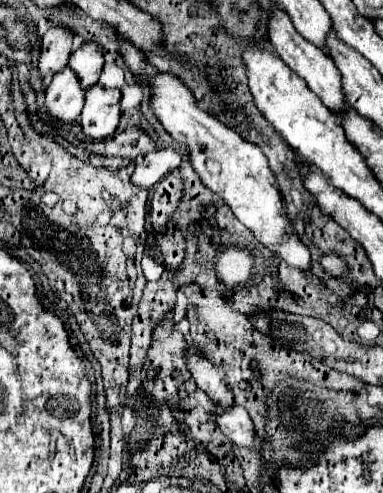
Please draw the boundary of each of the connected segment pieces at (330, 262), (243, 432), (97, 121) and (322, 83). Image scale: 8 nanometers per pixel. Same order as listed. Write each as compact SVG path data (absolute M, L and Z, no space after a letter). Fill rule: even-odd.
M324 254L322 266L324 266L324 270L326 270L328 274L334 274L334 276L342 276L342 274L346 272L344 260L342 260L340 256L336 256L336 254Z
M234 406L230 410L216 408L216 416L218 416L220 430L232 444L236 444L238 448L248 448L248 450L256 446L258 436L256 436L254 422L242 406Z
M98 84L86 90L80 126L86 136L94 140L108 138L116 132L120 122L120 90L100 88Z
M278 6L274 8L274 16L270 18L268 28L270 28L268 32L270 42L274 50L278 52L278 56L308 84L308 88L322 100L326 108L330 108L334 114L344 114L344 110L348 110L348 102L346 102L346 96L342 94L342 76L338 74L334 60L326 52L322 52L318 46L308 42L304 36L300 36L296 28L292 26L288 14Z

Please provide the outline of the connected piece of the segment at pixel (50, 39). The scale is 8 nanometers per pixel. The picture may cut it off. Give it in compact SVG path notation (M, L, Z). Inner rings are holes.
M58 26L48 28L48 32L42 38L42 48L38 58L38 72L42 78L52 78L54 74L66 68L72 50L72 38L74 34L64 28Z

